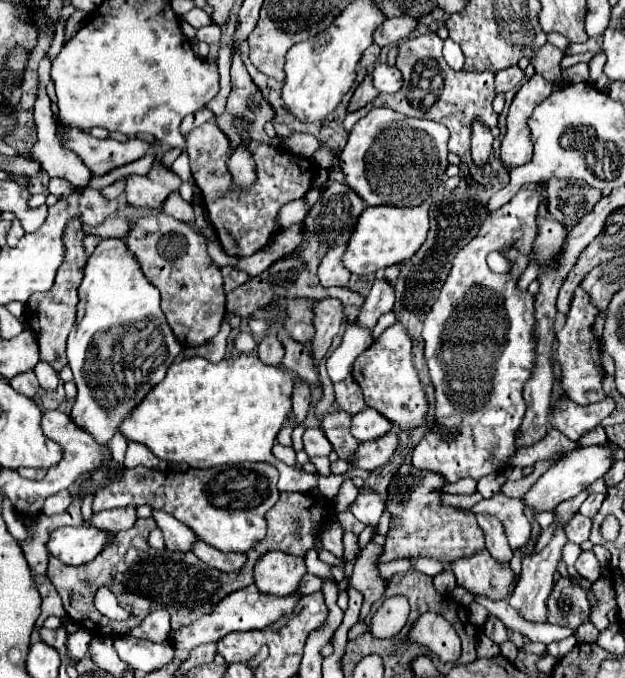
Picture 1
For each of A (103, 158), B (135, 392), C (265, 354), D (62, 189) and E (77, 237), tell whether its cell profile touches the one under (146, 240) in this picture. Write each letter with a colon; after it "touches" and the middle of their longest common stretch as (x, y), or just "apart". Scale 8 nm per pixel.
A: apart
B: touches (159, 294)
C: apart
D: apart
E: apart

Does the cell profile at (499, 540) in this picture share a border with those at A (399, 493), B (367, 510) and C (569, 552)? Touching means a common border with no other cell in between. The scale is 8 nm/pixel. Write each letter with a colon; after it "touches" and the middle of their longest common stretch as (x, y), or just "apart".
A: touches (481, 531)
B: apart
C: apart

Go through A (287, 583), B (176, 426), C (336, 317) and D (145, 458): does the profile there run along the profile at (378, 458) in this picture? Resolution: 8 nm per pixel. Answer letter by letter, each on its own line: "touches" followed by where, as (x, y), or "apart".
A: apart
B: touches (360, 468)
C: apart
D: apart

